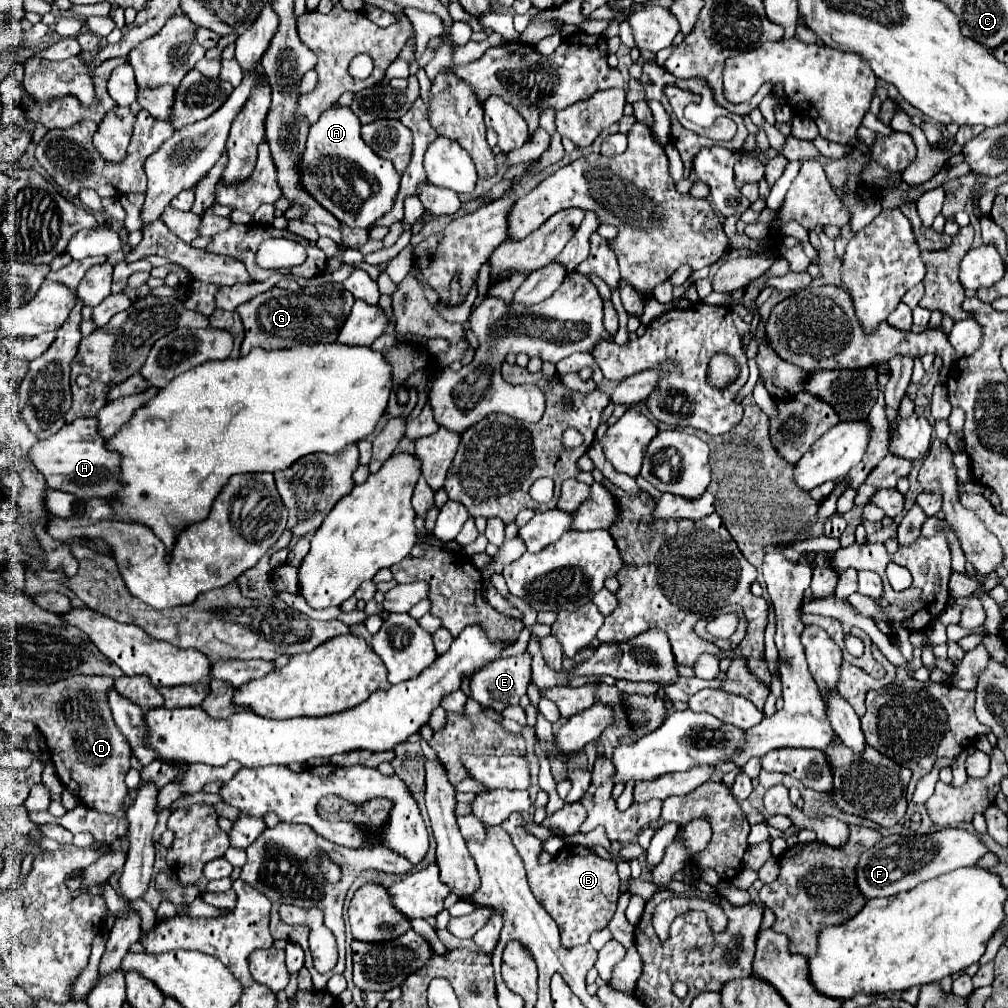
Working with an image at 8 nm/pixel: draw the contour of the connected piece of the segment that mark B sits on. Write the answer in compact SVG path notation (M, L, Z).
M514 812L504 822L502 828L510 834L512 844L516 846L528 874L530 888L538 902L552 914L560 928L560 938L564 948L574 948L578 944L586 944L590 934L594 930L606 928L606 924L616 914L616 900L620 894L620 878L616 872L616 866L612 862L602 860L592 850L578 846L578 844L566 844L550 864L540 864L540 842L536 836L522 830L524 818Z

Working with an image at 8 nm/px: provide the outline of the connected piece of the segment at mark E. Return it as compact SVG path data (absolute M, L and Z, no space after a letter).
M528 650L520 656L490 662L486 670L474 674L474 682L470 682L470 698L494 708L496 712L502 712L510 704L518 704L530 682L530 662L532 654Z

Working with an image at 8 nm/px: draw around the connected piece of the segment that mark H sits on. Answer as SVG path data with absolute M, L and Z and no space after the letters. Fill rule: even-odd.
M78 418L50 436L48 442L36 442L30 448L30 460L46 476L50 488L74 494L80 500L112 496L122 490L120 456L106 448L106 440L98 432L98 418Z

